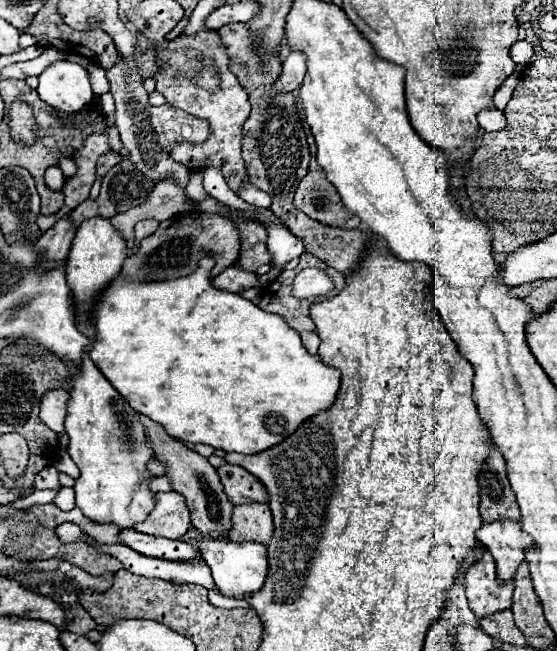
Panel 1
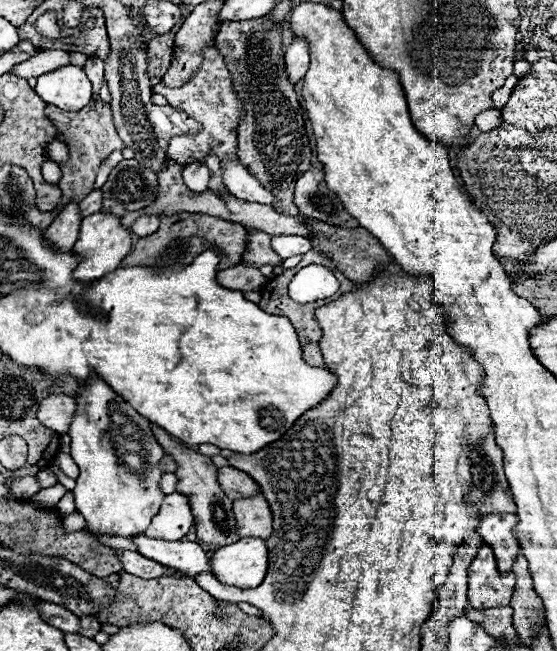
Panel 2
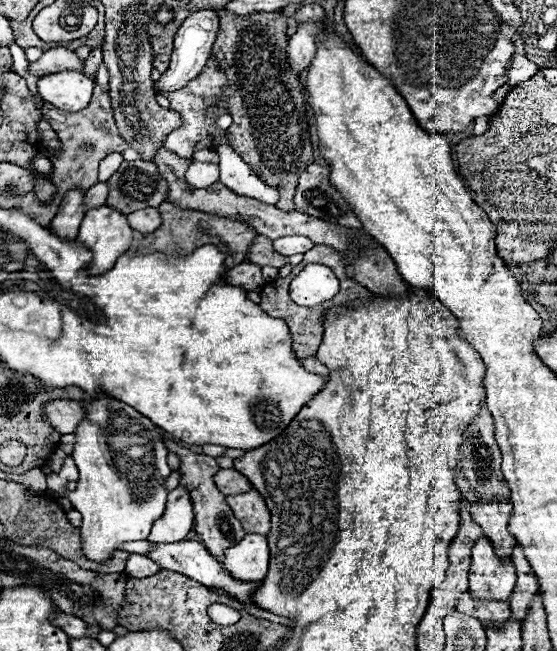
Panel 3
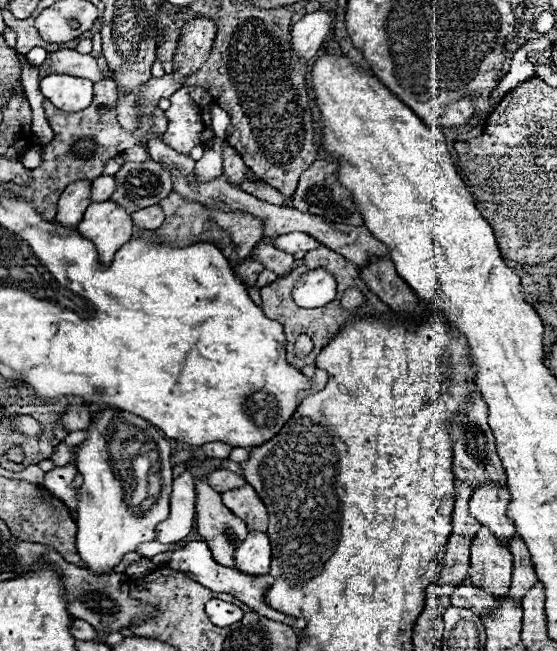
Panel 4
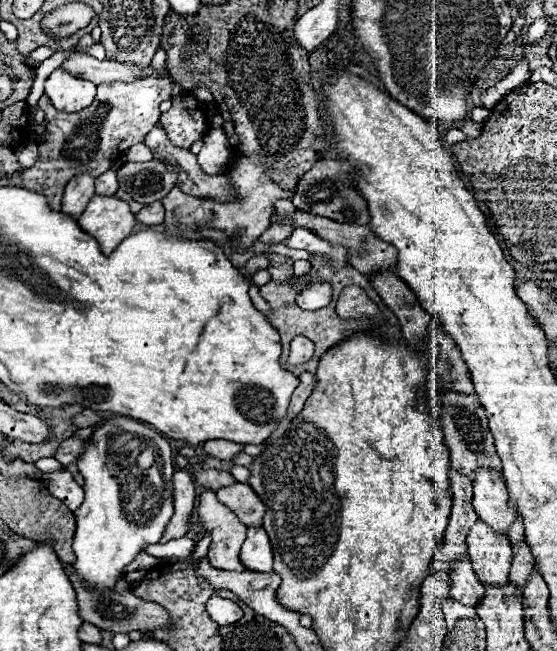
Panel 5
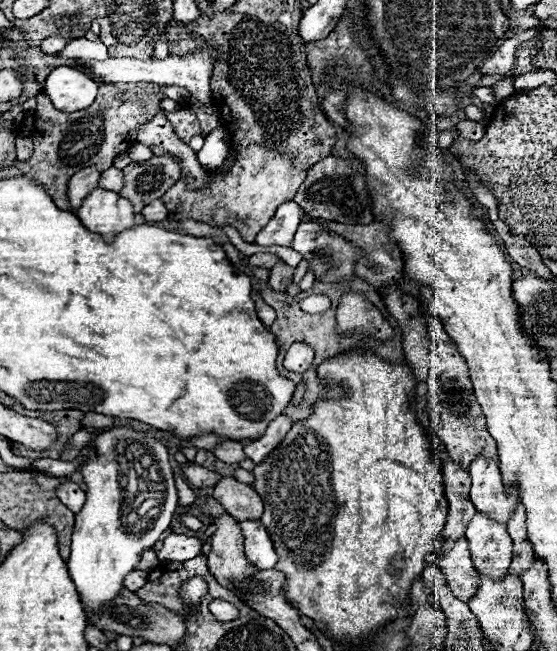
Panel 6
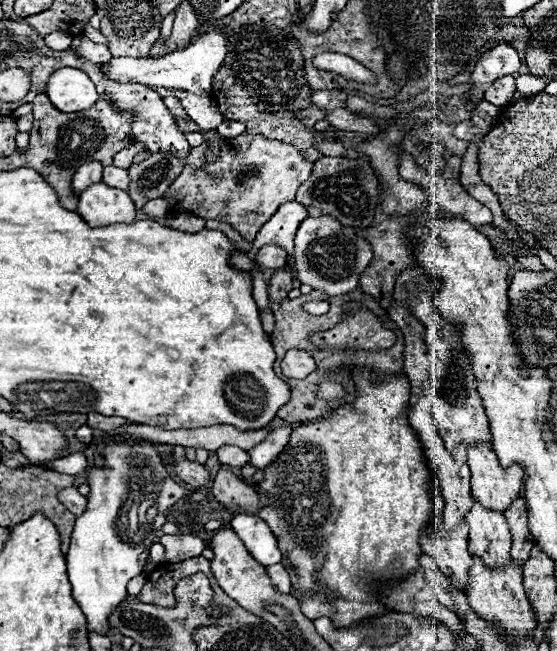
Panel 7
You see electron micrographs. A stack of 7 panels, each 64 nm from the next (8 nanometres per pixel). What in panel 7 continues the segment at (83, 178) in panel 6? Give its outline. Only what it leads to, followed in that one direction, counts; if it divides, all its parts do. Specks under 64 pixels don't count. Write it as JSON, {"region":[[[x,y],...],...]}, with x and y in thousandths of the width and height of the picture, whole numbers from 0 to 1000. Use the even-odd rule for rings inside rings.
{"region":[[[162,249],[162,252],[147,252],[133,273],[129,273],[129,289],[133,289],[133,301],[140,304],[147,292],[154,292],[162,283],[176,283],[176,276],[183,276],[183,252],[180,249]]]}

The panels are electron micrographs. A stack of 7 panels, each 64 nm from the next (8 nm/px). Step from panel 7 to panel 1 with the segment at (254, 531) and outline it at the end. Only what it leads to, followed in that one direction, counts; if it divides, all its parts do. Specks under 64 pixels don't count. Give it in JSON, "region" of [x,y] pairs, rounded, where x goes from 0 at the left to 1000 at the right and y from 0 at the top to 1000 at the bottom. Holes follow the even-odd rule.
{"region":[[[363,826],[355,833],[355,845],[381,879],[384,897],[391,900],[395,912],[406,919],[434,922],[438,912],[463,909],[470,897],[478,894],[478,885],[481,885],[478,839],[463,833],[402,833],[402,829],[384,829],[384,826]]]}

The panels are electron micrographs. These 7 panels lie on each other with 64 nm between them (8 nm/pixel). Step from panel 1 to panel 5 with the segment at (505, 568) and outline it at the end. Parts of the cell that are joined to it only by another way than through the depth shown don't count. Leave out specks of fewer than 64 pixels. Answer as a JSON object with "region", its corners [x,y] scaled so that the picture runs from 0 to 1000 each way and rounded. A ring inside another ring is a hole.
{"region":[[[855,725],[847,777],[869,805],[880,805],[890,817],[901,820],[912,820],[916,805],[926,799],[923,780],[912,780],[912,753],[894,725]]]}

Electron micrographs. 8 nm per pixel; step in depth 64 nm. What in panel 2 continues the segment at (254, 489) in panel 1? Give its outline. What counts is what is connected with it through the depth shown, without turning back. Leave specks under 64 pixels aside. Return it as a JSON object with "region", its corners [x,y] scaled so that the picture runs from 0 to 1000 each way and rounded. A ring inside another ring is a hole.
{"region":[[[402,716],[391,719],[391,740],[399,747],[399,753],[406,756],[406,762],[413,762],[417,768],[434,768],[442,762],[467,762],[467,747],[434,722],[420,719],[420,716]]]}

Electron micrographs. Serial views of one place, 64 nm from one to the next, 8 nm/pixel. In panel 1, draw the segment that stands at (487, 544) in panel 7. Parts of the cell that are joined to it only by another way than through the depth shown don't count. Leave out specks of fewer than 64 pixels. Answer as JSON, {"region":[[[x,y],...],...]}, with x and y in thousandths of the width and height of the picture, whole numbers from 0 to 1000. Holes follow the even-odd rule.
{"region":[[[869,848],[869,854],[837,876],[833,903],[840,931],[855,949],[912,937],[919,928],[923,897],[912,894],[898,900],[890,894],[890,866],[880,848]]]}

